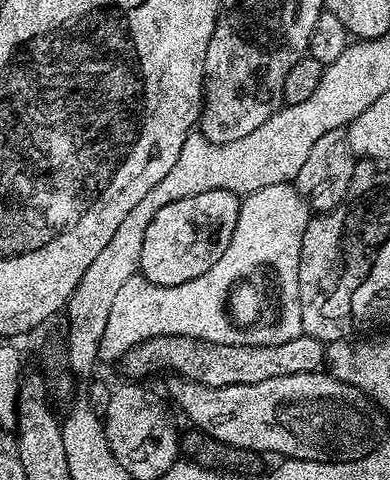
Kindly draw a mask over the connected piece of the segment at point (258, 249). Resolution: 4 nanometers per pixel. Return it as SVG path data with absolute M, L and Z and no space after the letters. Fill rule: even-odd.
M292 183L262 187L262 191L247 194L240 203L238 223L234 227L230 247L226 247L222 259L218 259L218 263L214 263L214 267L206 271L206 275L198 275L198 279L190 279L174 287L155 285L153 289L148 289L148 339L178 335L213 341L215 345L281 345L290 343L290 339L305 336L302 305L298 295L298 259L309 215L309 205L300 197ZM262 267L275 267L276 273L280 273L283 316L280 316L273 328L239 329L228 318L230 298L224 294L224 289L228 289L228 281L232 281L232 277L240 277L244 269Z

